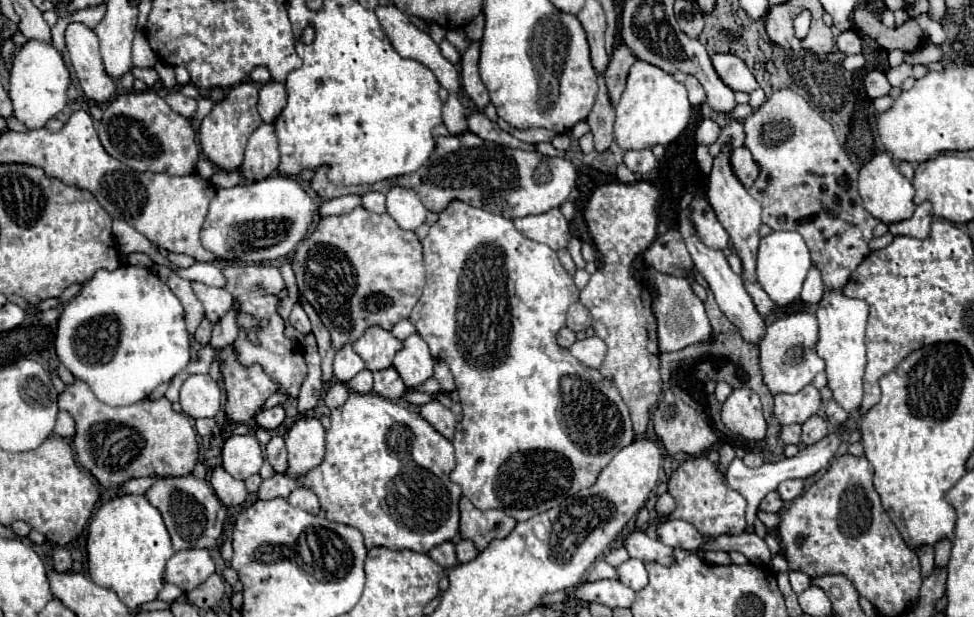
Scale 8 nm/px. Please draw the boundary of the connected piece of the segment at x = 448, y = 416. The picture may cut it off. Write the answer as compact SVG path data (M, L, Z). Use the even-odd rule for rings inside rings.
M429 401L419 407L419 413L423 419L433 423L433 427L437 427L437 431L441 431L441 435L445 435L447 439L453 439L455 417L453 417L451 409L447 409L439 401Z

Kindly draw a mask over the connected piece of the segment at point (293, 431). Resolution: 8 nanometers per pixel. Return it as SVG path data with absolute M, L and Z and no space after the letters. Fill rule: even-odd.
M301 417L285 435L287 471L291 479L305 477L325 457L325 429L315 417Z

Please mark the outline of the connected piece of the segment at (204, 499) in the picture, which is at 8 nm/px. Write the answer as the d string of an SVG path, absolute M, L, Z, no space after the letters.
M193 475L187 477L159 477L145 493L149 503L159 509L165 519L167 531L173 541L173 549L211 549L223 533L225 509L219 503L213 487Z

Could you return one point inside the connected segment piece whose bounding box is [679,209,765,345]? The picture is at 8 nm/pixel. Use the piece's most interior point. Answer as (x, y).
(733, 300)

